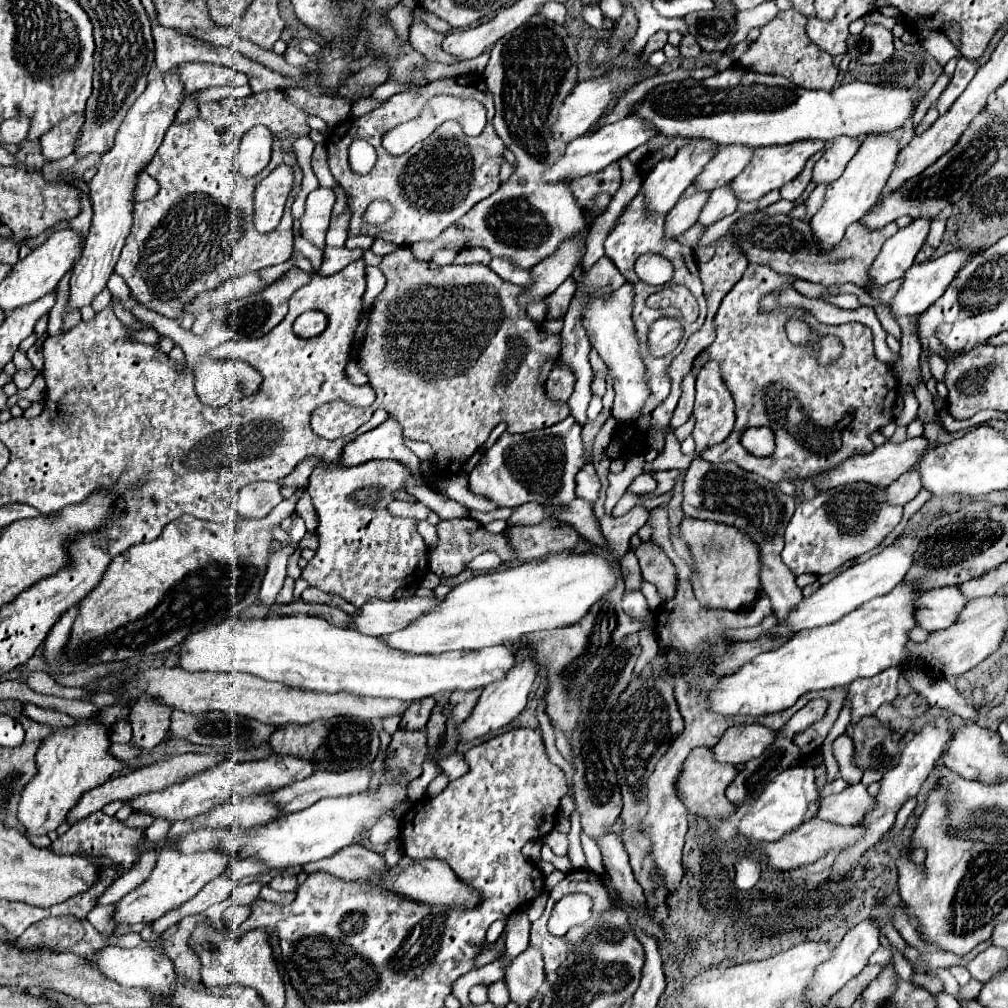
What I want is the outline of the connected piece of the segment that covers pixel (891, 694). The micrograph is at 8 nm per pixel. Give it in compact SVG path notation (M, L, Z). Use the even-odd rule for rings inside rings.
M891 668L889 672L881 672L873 678L855 680L855 684L849 686L849 698L851 698L851 722L855 724L861 716L875 714L875 710L883 702L891 702L899 696L897 680L901 676L899 668Z

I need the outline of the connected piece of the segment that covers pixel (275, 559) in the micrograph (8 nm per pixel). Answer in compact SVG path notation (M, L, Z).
M283 546L281 552L271 552L269 556L269 566L267 566L267 574L259 592L259 600L257 604L263 608L271 608L271 604L275 604L275 598L283 586L285 580L285 568L287 568L287 558L293 552L291 546Z

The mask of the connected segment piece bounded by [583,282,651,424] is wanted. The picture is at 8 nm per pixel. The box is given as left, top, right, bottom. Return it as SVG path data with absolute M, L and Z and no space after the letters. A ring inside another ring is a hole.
M625 282L615 294L611 294L611 298L593 300L583 312L583 326L587 328L589 340L597 348L599 356L603 358L603 362L607 364L607 368L611 370L615 378L615 404L613 404L611 414L617 418L617 422L621 420L625 424L631 424L633 420L641 416L645 400L651 396L651 388L647 380L647 366L641 358L637 332L631 320L633 296L635 296L633 284Z

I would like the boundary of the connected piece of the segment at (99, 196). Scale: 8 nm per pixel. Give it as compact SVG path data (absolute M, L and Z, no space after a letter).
M165 72L161 78L147 84L147 90L135 100L127 112L121 128L117 130L113 148L101 158L99 170L89 182L89 194L93 204L93 220L85 240L83 256L73 264L71 282L69 282L69 312L79 312L83 306L91 304L93 298L105 288L113 266L119 260L125 238L131 232L133 222L133 204L135 204L135 186L143 168L153 160L163 134L173 124L173 116L179 110L183 100L183 84L175 72Z

